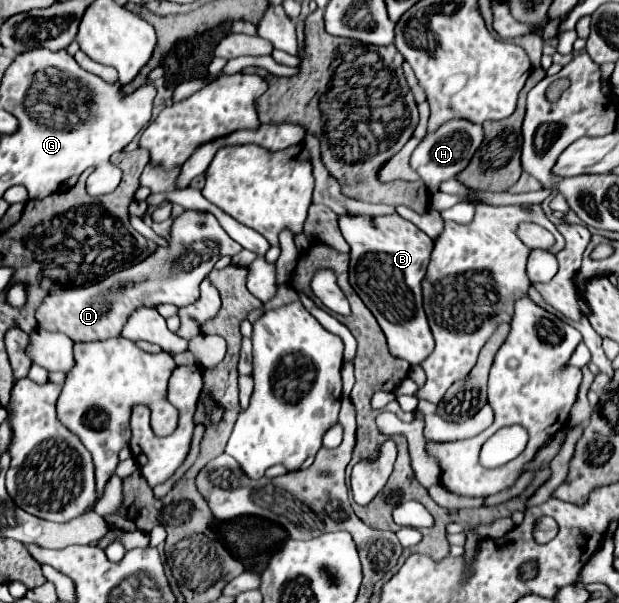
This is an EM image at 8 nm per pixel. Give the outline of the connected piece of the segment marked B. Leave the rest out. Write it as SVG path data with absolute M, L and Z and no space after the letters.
M339 215L339 229L349 243L349 281L385 331L391 355L419 365L433 351L433 335L423 309L421 281L433 241L401 215Z

